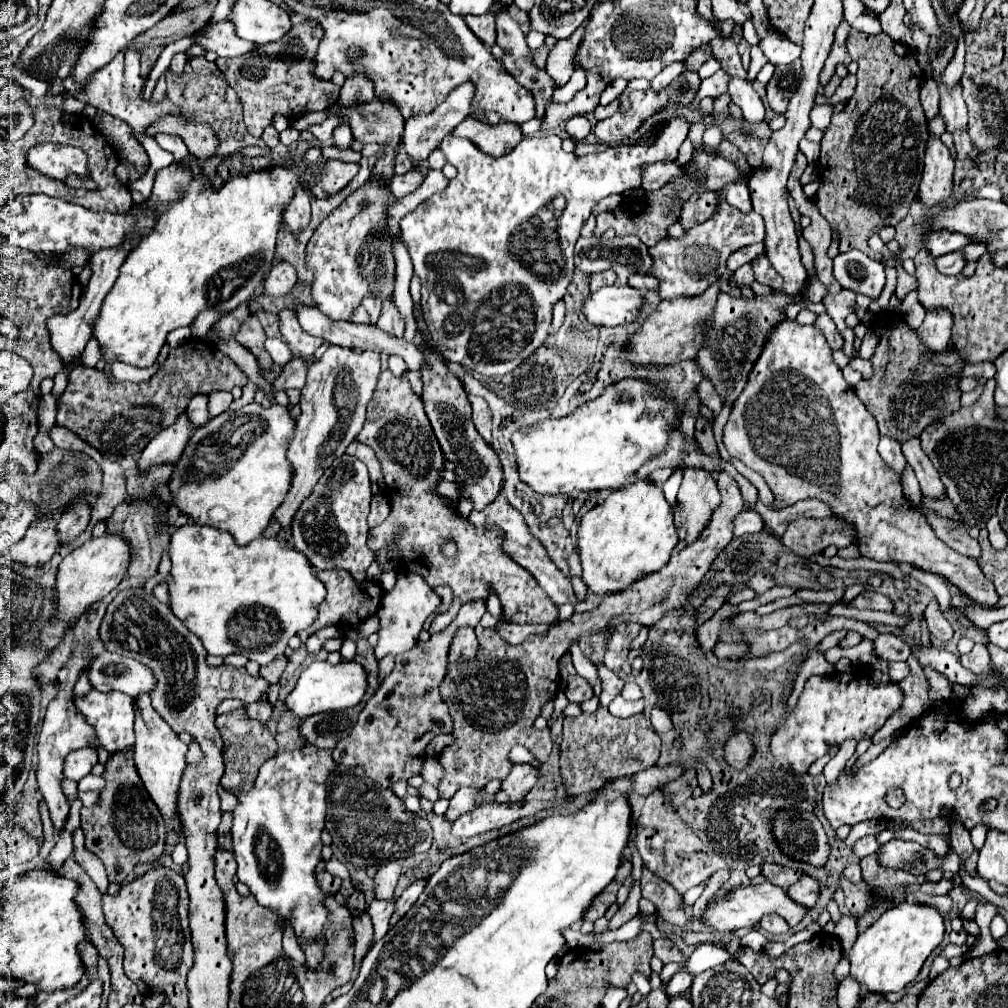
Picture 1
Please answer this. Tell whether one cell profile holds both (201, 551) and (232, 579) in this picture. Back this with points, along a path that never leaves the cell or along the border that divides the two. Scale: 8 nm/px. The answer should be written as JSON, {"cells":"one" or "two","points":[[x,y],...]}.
{"cells":"one","points":[[217,560]]}

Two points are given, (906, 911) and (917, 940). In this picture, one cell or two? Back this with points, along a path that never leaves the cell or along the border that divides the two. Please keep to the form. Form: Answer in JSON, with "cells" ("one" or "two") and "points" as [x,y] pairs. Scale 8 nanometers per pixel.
{"cells":"one","points":[[910,926]]}

